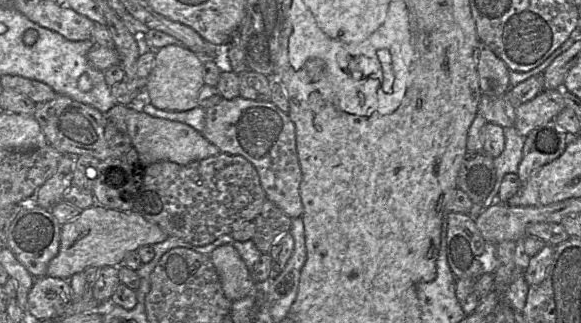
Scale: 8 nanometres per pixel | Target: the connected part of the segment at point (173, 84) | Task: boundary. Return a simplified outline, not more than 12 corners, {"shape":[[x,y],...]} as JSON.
{"shape":[[156,51],[143,96],[158,109],[198,107],[202,58]]}

